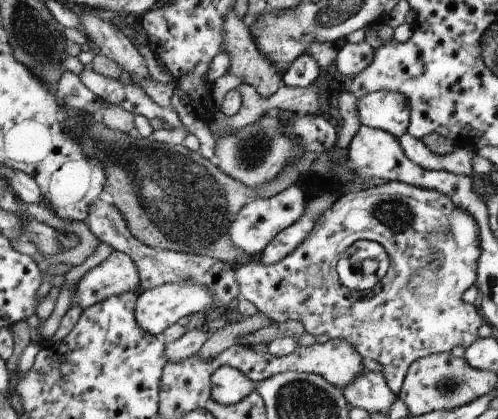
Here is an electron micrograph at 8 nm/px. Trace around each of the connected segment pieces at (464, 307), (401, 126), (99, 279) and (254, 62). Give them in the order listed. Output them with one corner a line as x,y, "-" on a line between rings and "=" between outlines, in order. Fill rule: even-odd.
394,181
384,183
380,186
371,186
360,189
359,191
343,192
335,202
333,206
329,206
327,210
315,220
315,224
307,236
303,238
302,244
299,244
295,251
287,256
281,262
277,262
271,265
267,265
261,262
260,259
253,260
244,266
237,266
237,282
239,282
240,298
249,300
257,306
260,312
263,312
265,316
269,316
271,320
275,320
275,323
287,322
287,320
296,320
303,325
305,333
319,336
319,334
327,334
329,339
343,340
347,345
350,345
357,354
363,359
368,359
373,362
377,362
381,366
380,373
384,377
387,388
393,392
393,394
399,393
402,386
403,378
407,372
407,368
419,358
431,355
439,354
441,352
450,352
455,346
462,346
464,349
478,339
477,328
482,325
482,316
477,314
474,305
468,304
461,300
461,294
471,286
471,284
477,283
476,267
479,256
479,236
478,227
473,220
473,216
469,212
465,212
463,208
455,206
449,196
436,192
435,190
427,190
427,188
417,188
417,186
411,186
400,181
-
359,240
369,240
377,242
389,256
389,268
387,268
387,274
383,276
381,284
373,286
371,290
363,290
363,292
355,292
344,288
337,282
338,277
335,273
335,264
339,260
339,254
351,246
353,242
=
377,90
355,102
355,112
360,125
383,130
397,140
405,134
409,122
409,102
399,92
=
114,251
97,268
89,270
75,290
71,306
77,304
84,310
112,298
135,292
141,286
139,268
135,260
121,251
=
235,9
227,14
227,18
223,22
223,28
225,28
225,38
223,38
225,40
225,51
231,56
229,72
233,72
235,76
241,76
243,83
251,84
263,98
271,98
284,86
286,72
283,72
275,62
271,62
265,56
263,48
259,48
259,44
255,42
248,23
235,14

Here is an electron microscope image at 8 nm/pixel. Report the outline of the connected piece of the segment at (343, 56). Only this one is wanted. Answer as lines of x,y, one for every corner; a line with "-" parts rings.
364,41
358,44
345,43
337,49
335,56
335,68
337,72
345,76
357,76
361,70
365,70
373,60
373,48

